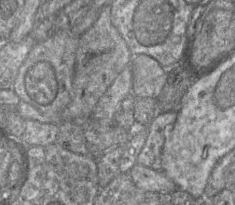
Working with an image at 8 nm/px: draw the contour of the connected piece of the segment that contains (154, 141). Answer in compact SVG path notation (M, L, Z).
M177 111L160 112L147 126L147 139L137 157L137 163L155 171L162 171L161 153L165 141L165 129L172 126Z

